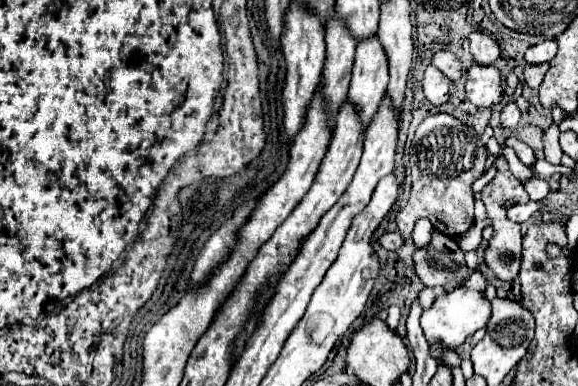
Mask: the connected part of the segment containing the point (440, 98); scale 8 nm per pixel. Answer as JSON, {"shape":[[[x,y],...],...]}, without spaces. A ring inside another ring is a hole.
{"shape":[[[427,67],[423,75],[423,93],[433,105],[443,105],[449,99],[449,79],[435,67]]]}

